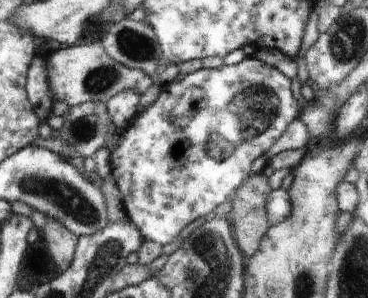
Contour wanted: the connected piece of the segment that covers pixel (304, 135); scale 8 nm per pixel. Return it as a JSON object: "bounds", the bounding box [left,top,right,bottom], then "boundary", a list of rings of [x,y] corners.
{"bounds":[251,117,311,173],"boundary":[[[300,117],[294,119],[269,150],[253,162],[251,172],[256,173],[263,171],[269,166],[270,159],[281,152],[310,147],[311,144],[309,144],[308,141],[310,141],[310,135],[306,125],[301,121]]]}

